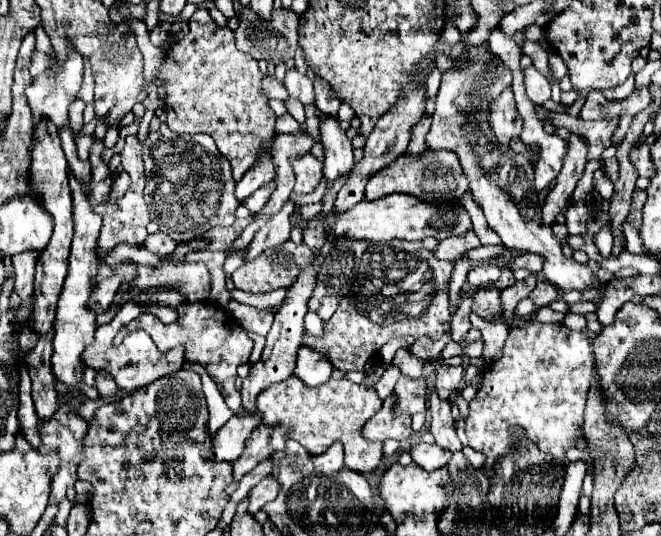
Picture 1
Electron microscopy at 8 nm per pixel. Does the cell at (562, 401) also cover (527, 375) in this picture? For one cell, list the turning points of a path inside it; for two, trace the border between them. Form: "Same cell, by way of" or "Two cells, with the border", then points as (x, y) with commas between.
Same cell, by way of (541, 395)

